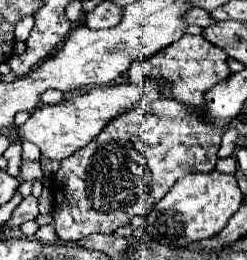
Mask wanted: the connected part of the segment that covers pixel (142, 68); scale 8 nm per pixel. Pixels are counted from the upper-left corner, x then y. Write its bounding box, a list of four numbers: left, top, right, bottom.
[127,36,231,114]

